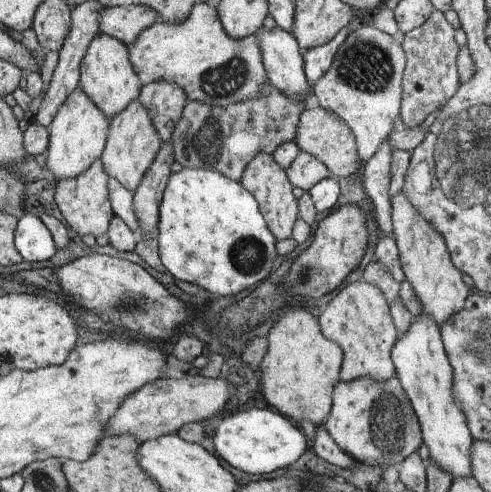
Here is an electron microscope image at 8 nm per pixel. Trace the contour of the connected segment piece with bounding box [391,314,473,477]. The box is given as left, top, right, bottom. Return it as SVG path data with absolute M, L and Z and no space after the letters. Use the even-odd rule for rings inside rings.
M420 314L412 318L406 334L400 334L392 346L395 376L411 400L417 414L423 443L429 448L436 466L456 476L470 476L470 446L472 435L466 422L461 403L454 393L453 368L446 354L440 326L432 316Z

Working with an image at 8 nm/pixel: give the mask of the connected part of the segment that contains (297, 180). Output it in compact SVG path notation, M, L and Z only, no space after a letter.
M299 151L298 156L286 171L292 186L298 186L305 191L309 191L321 180L332 176L323 162L306 151Z

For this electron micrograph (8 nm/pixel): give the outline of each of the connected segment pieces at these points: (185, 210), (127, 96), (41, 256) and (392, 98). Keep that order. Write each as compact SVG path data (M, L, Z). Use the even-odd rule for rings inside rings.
M184 167L180 172L172 174L160 205L156 230L160 260L176 280L180 278L215 296L238 294L262 278L266 279L274 266L274 235L270 227L266 226L264 217L256 198L244 188L242 182L229 179L227 175L215 170Z
M99 33L96 35L80 64L81 86L92 102L104 112L109 120L120 114L130 102L139 97L143 87L130 62L128 45L112 36Z
M28 213L19 218L15 229L15 246L24 261L48 260L56 254L54 238L46 225L36 216Z
M363 20L346 36L328 72L312 84L319 106L337 114L354 133L360 161L370 160L399 126L405 64L402 46L374 25L364 25Z

